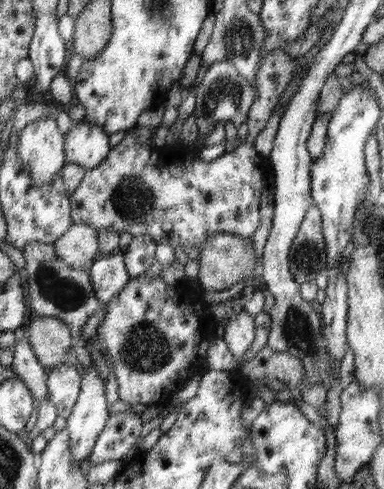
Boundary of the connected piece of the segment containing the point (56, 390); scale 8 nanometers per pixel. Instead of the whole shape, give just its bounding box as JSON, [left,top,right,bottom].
[46,364,81,419]

